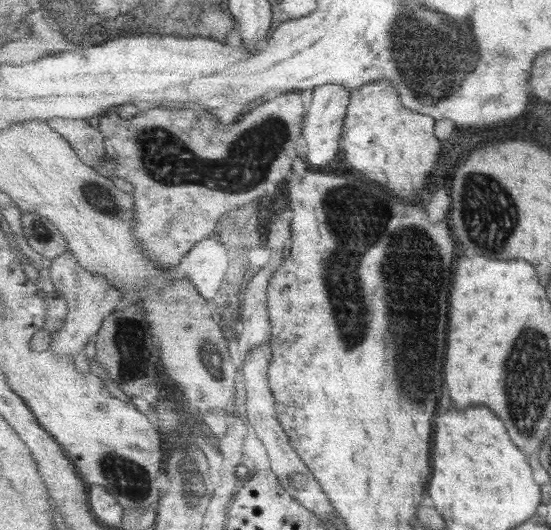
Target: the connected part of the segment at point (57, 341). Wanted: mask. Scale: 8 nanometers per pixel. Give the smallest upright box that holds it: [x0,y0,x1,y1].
[50,249,127,355]

